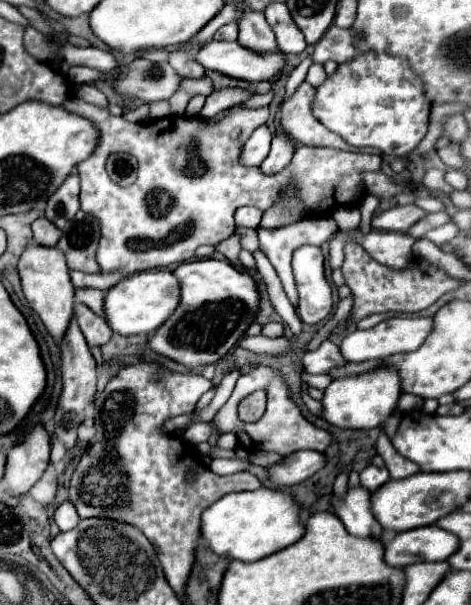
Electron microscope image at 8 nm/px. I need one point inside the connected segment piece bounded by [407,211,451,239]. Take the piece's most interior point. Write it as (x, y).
(433, 220)

